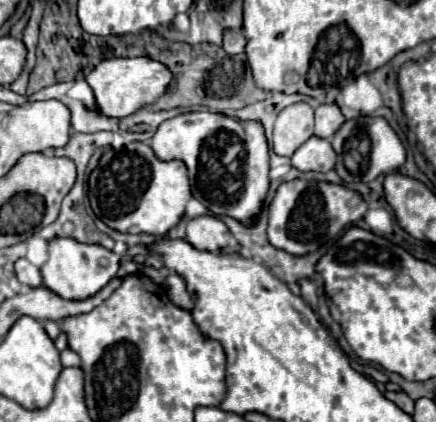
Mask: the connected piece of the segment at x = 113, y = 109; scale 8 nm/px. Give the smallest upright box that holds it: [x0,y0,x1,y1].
[86,57,172,117]

